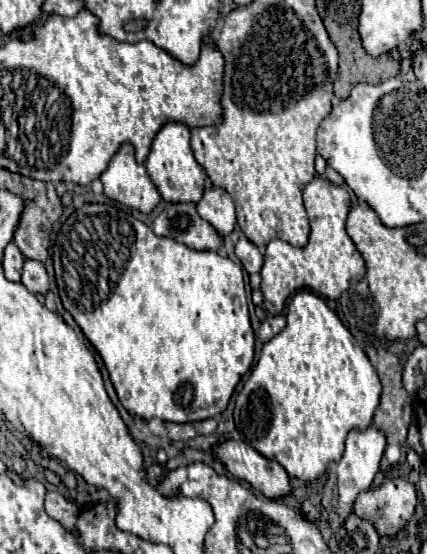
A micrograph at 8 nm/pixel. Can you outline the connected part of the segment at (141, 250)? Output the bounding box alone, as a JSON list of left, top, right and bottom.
[52,203,254,423]

